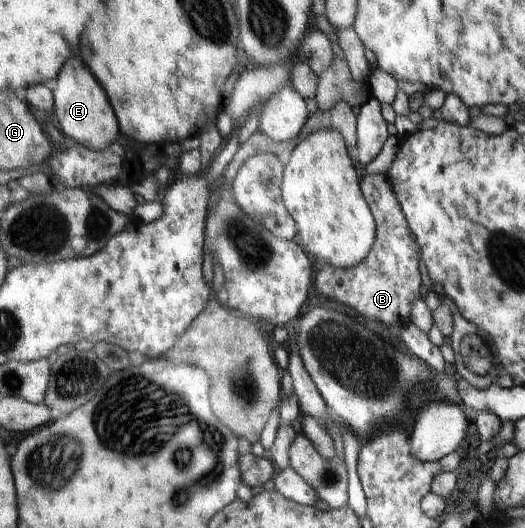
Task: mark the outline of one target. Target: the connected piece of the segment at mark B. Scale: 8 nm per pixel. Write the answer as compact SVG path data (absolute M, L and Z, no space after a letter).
M385 174L365 175L365 178L361 179L361 192L376 224L371 250L358 265L351 268L325 264L315 276L315 284L319 294L333 298L347 308L353 308L363 318L381 322L389 328L401 328L410 323L413 303L420 298L421 258L418 243Z

